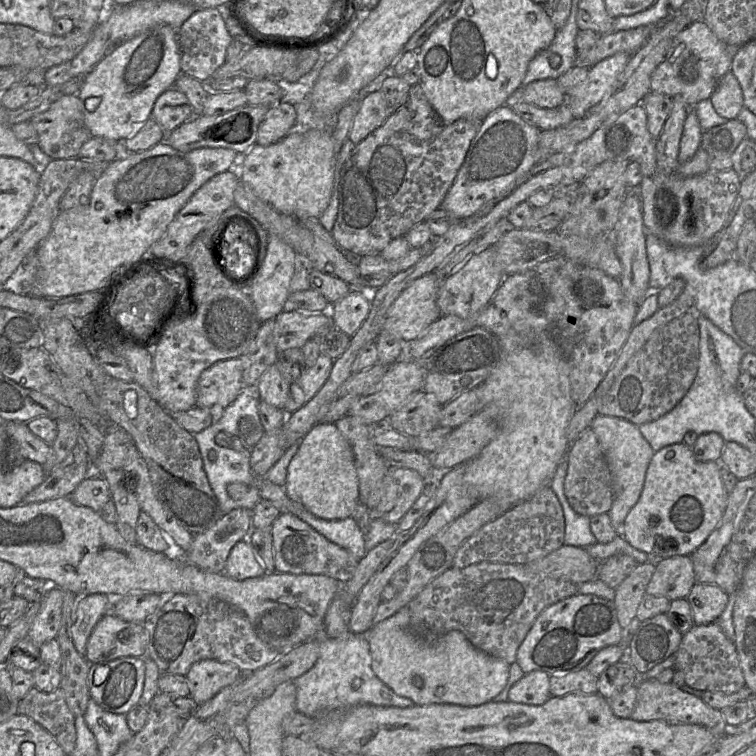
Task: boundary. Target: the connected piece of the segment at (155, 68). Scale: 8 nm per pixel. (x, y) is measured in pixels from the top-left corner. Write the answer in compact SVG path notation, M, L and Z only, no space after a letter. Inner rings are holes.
M161 25L128 39L106 56L82 80L77 96L83 104L84 120L92 137L101 137L115 142L123 142L135 135L151 118L158 97L172 88L181 75L180 50L176 30Z

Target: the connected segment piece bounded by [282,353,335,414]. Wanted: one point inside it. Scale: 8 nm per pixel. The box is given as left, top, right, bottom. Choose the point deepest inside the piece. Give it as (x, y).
(311, 380)

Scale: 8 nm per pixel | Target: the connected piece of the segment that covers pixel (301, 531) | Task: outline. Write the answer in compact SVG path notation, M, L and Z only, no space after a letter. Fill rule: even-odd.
M280 513L271 528L276 572L326 575L339 582L347 582L353 577L359 560L352 553L329 541L294 514Z

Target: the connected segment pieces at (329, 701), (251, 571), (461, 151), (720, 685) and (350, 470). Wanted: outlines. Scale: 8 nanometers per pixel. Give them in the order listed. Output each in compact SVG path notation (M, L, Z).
M339 597L333 601L324 619L325 639L320 643L320 654L311 669L293 680L296 686L296 710L316 718L325 713L357 705L407 708L414 702L394 693L374 673L366 634L352 633L348 627L351 608Z
M249 539L234 545L226 561L225 573L235 580L260 577L266 573Z
M420 83L411 86L407 101L385 123L355 146L339 177L339 208L331 231L342 248L357 256L380 254L395 238L406 235L441 204L452 186L480 123L459 119L444 123L429 103Z
M717 623L703 625L694 624L683 634L681 643L674 653L674 656L674 669L684 673L685 684L693 689L732 694L746 686L735 643L726 637Z
M318 423L301 439L298 452L288 467L285 489L290 499L302 504L318 518L340 520L351 517L359 502L359 481L352 447L335 423Z

